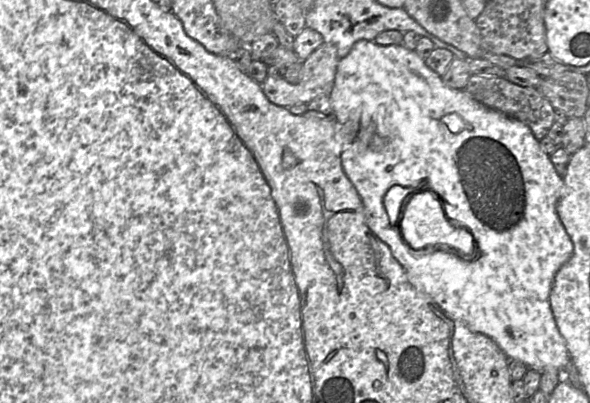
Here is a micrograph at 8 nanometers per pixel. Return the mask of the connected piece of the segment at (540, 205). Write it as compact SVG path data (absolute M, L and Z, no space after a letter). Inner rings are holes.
M372 40L356 42L348 55L340 59L330 100L338 126L343 170L361 199L366 222L376 237L388 246L416 287L448 315L490 338L508 358L518 359L528 368L540 373L545 369L557 369L561 373L571 358L551 308L550 294L555 275L573 254L573 243L557 214L557 202L561 196L563 178L554 169L549 156L541 149L539 141L530 128L515 118L479 103L465 91L446 86L441 76L432 71L415 51L410 51L403 45L379 45ZM393 185L429 190L434 193L442 202L448 218L472 234L474 245L478 247L476 260L470 263L457 260L448 253L449 246L432 246L421 250L409 247L401 236L398 224L390 223L384 208L383 197Z

